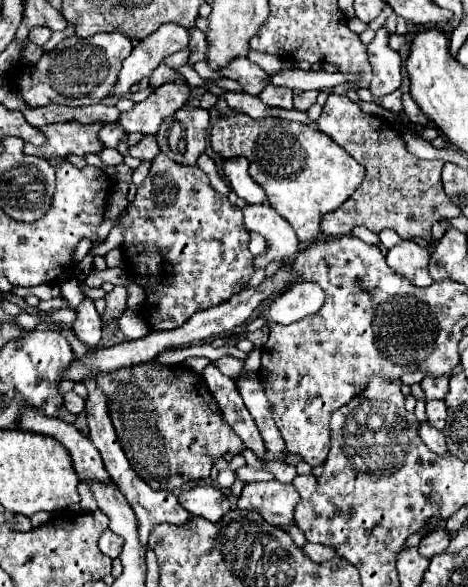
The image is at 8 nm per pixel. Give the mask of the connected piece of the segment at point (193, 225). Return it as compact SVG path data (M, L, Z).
M159 154L159 156L153 160L147 178L139 184L133 202L129 202L129 206L125 208L125 214L121 216L119 224L123 226L123 244L121 244L121 248L123 248L123 254L125 254L125 266L127 266L125 270L127 270L131 276L141 276L141 274L137 274L137 266L141 264L141 266L145 266L145 276L151 280L151 282L145 286L147 298L145 298L145 306L141 308L141 316L145 318L145 322L147 322L147 326L149 326L151 330L171 330L171 328L183 326L183 322L187 322L187 318L191 318L195 312L213 308L213 306L221 304L223 300L231 298L231 296L233 296L235 292L239 292L239 290L251 280L251 276L253 276L253 270L255 270L255 268L253 268L253 260L255 260L255 256L249 252L249 230L247 230L245 224L243 224L243 212L241 212L237 206L233 206L233 204L227 200L227 196L217 194L217 192L213 190L213 186L209 184L207 174L205 174L201 168L197 168L197 166L179 166L177 162L171 162L171 158Z

